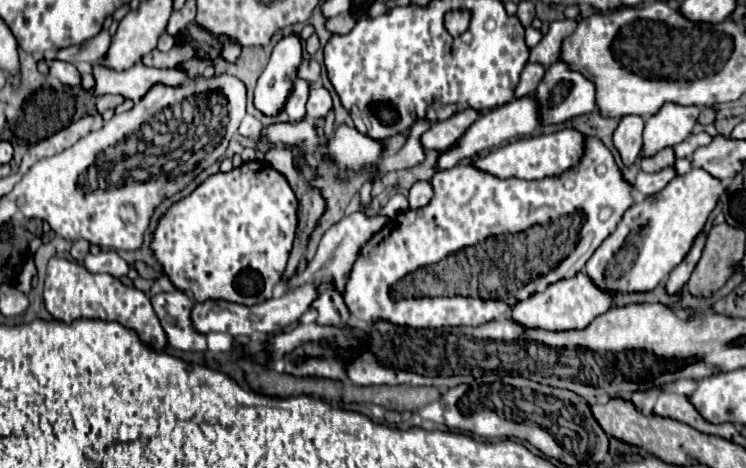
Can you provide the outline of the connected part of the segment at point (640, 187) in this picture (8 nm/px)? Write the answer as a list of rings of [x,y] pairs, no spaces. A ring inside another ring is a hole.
[[[666,168],[666,170],[660,170],[656,174],[648,174],[648,172],[642,172],[638,170],[638,176],[636,176],[636,182],[634,182],[634,190],[638,190],[640,194],[644,196],[654,196],[656,192],[664,190],[664,186],[674,178],[674,168]]]

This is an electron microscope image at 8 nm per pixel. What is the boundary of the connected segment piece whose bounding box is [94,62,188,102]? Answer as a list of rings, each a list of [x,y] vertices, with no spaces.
[[[138,62],[132,68],[122,70],[122,72],[96,64],[94,78],[96,78],[96,88],[94,88],[96,96],[120,94],[120,96],[136,102],[156,84],[166,84],[166,86],[184,84],[188,80],[188,74],[182,68],[160,70],[160,68],[148,68],[142,62]]]

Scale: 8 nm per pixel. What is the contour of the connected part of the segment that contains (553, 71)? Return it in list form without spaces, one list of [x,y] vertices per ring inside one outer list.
[[[554,62],[544,78],[540,80],[538,88],[534,90],[534,100],[538,104],[538,116],[540,116],[540,124],[548,126],[548,124],[562,124],[570,118],[576,118],[580,114],[588,114],[596,110],[594,104],[594,84],[590,80],[586,80],[580,72],[570,70],[564,62]]]

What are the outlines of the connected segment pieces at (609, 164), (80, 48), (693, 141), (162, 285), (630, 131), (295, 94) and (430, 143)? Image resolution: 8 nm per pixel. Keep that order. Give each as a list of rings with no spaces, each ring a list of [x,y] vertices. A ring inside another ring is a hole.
[[[584,136],[584,152],[582,152],[582,158],[578,160],[576,168],[570,168],[568,172],[562,172],[560,176],[550,176],[550,178],[540,178],[540,180],[518,180],[518,178],[500,180],[500,178],[496,178],[496,176],[492,176],[492,174],[488,174],[488,172],[480,172],[480,170],[476,170],[476,168],[472,168],[472,166],[456,166],[456,168],[452,168],[452,170],[436,172],[436,174],[432,176],[432,182],[430,182],[430,184],[432,184],[432,188],[434,188],[434,198],[430,200],[428,206],[418,208],[418,210],[406,210],[406,212],[398,214],[396,218],[388,220],[388,224],[386,224],[376,236],[372,236],[372,238],[368,240],[368,244],[364,244],[364,248],[360,248],[358,258],[354,260],[354,264],[352,264],[352,268],[350,268],[348,284],[346,284],[346,288],[344,288],[344,300],[346,300],[348,310],[352,312],[352,316],[356,316],[356,318],[360,318],[360,320],[366,320],[366,322],[370,322],[370,324],[372,324],[372,322],[378,322],[378,320],[388,320],[388,322],[392,322],[392,324],[396,324],[396,326],[410,326],[410,328],[481,326],[488,324],[488,322],[494,322],[494,318],[496,318],[495,320],[510,318],[509,315],[504,315],[501,318],[498,318],[498,316],[500,316],[500,304],[496,304],[496,300],[480,300],[480,298],[478,298],[478,300],[468,300],[468,298],[410,298],[410,300],[392,300],[392,296],[390,296],[390,288],[392,288],[392,282],[398,282],[398,280],[400,280],[402,276],[406,276],[408,272],[412,272],[412,270],[416,270],[416,268],[420,268],[420,266],[428,266],[428,264],[432,264],[432,262],[438,262],[438,258],[444,258],[444,256],[448,256],[448,254],[454,254],[454,252],[458,252],[458,250],[462,250],[462,248],[466,248],[466,246],[472,246],[472,244],[484,242],[484,240],[488,240],[488,238],[492,238],[492,236],[498,236],[498,234],[516,234],[516,232],[522,232],[524,228],[530,228],[532,224],[548,224],[548,222],[556,220],[556,216],[560,216],[560,214],[584,212],[584,225],[579,232],[578,239],[581,236],[581,231],[592,232],[592,248],[588,248],[588,252],[584,252],[584,256],[580,256],[580,258],[574,260],[574,262],[576,262],[576,270],[574,270],[574,272],[578,272],[578,264],[580,264],[580,270],[582,270],[584,264],[586,264],[586,260],[592,256],[592,252],[602,244],[602,240],[604,240],[608,234],[614,232],[614,228],[616,228],[616,224],[620,222],[622,214],[632,206],[632,186],[622,178],[622,172],[620,172],[620,168],[616,166],[616,162],[614,162],[610,150],[602,144],[602,140],[598,140],[598,138],[594,138],[594,136]]]
[[[102,30],[98,36],[94,36],[92,40],[86,40],[84,44],[58,50],[56,58],[72,62],[72,64],[78,64],[78,62],[96,64],[98,60],[104,58],[108,46],[110,46],[110,34],[108,34],[108,30]]]
[[[702,132],[702,134],[692,134],[692,136],[688,136],[684,142],[680,142],[680,144],[674,146],[676,158],[690,158],[696,148],[708,146],[710,142],[712,142],[712,138],[710,138],[706,132]]]
[[[160,276],[154,284],[152,284],[152,290],[148,296],[154,296],[154,294],[160,294],[160,292],[172,292],[174,290],[174,284],[170,282],[168,276]]]
[[[624,116],[614,132],[614,146],[624,166],[632,166],[642,150],[644,120],[640,116]]]
[[[296,78],[294,80],[294,90],[288,96],[286,102],[286,114],[292,122],[300,122],[306,118],[306,102],[308,102],[308,92],[310,92],[310,82]]]
[[[468,108],[464,112],[456,112],[456,116],[450,116],[448,120],[438,120],[432,124],[422,136],[420,142],[424,148],[434,150],[446,150],[458,142],[458,138],[466,132],[466,128],[478,118],[478,112]]]

